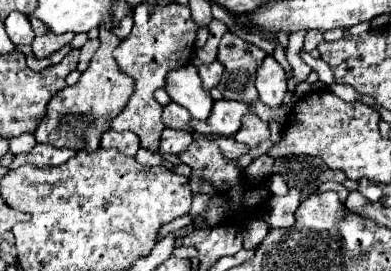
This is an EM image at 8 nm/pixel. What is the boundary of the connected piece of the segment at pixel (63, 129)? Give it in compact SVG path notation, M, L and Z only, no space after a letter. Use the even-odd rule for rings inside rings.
M99 28L99 42L101 42L101 46L99 46L97 54L93 54L89 68L81 74L79 82L60 90L59 94L49 102L47 114L35 132L35 140L39 144L51 144L55 148L67 146L75 152L79 152L79 150L93 152L99 148L101 134L111 128L111 120L125 108L125 102L131 98L133 80L119 72L119 66L117 66L115 58L111 56L121 40L111 30ZM73 104L77 104L77 110Z

